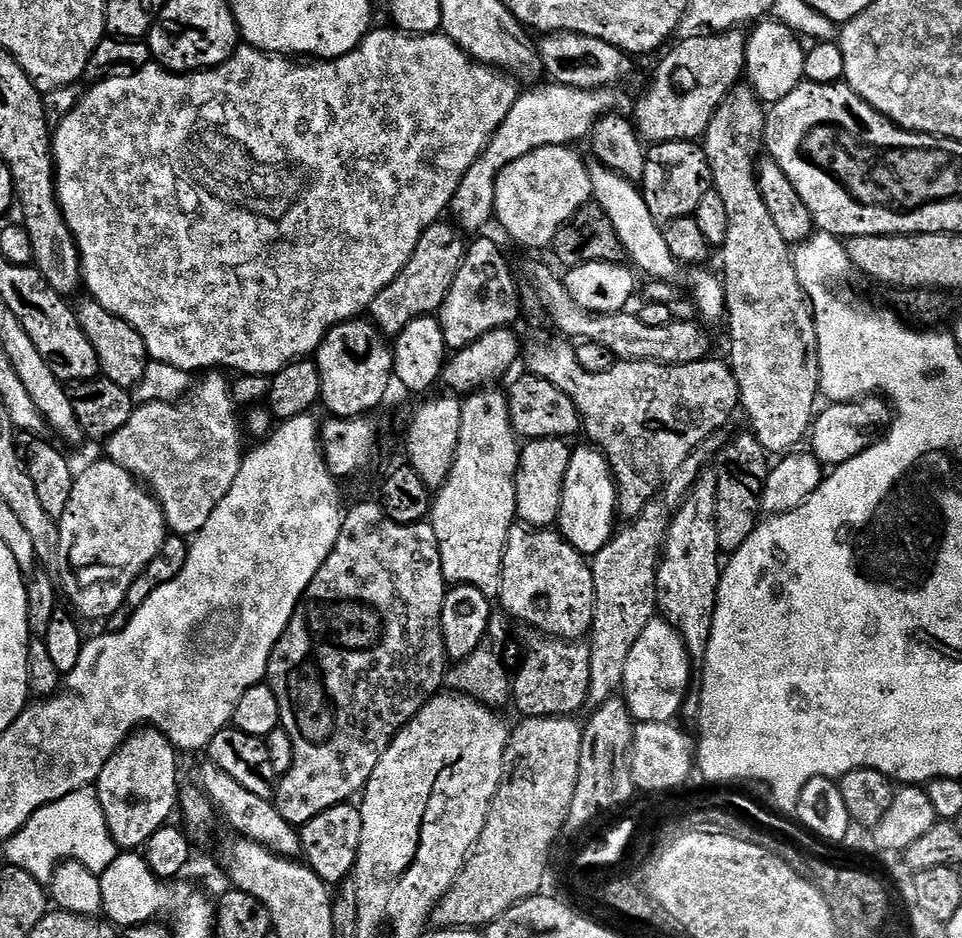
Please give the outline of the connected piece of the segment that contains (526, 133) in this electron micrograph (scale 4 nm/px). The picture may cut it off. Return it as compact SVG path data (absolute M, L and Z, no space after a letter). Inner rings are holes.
M548 82L548 85L540 86L530 92L523 91L511 105L509 114L500 127L500 135L502 134L506 140L516 139L516 150L514 150L516 156L524 156L525 153L538 148L567 147L580 139L583 141L590 134L597 120L613 109L611 107L614 104L614 96L611 92L612 90L608 88L570 88L555 82Z

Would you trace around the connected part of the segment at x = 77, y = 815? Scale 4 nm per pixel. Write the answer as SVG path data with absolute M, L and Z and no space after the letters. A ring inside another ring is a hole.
M91 787L78 788L62 799L39 808L33 816L28 817L24 827L7 841L6 847L8 847L9 858L13 860L11 863L17 868L23 868L35 878L40 876L40 868L50 867L55 860L72 860L68 862L75 862L81 869L87 869L89 873L99 874L104 872L110 862L118 856L118 847L108 832L103 808Z

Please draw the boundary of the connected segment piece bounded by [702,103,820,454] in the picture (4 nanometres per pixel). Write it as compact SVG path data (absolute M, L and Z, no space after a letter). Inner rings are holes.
M759 103L756 104L736 104L729 110L728 116L721 115L704 133L702 137L702 147L704 149L704 157L708 160L708 171L710 173L710 184L714 191L718 194L718 198L722 198L723 205L726 206L726 238L724 243L719 245L720 252L720 268L722 273L722 283L724 286L724 302L726 305L726 325L728 324L728 336L732 339L732 360L730 359L730 367L732 375L736 377L736 387L738 389L738 404L744 412L749 416L747 427L750 429L756 441L769 454L787 454L797 446L805 443L806 437L809 435L812 421L817 415L816 396L820 392L820 377L817 369L814 367L814 360L808 357L808 320L810 324L810 308L806 303L804 289L800 286L800 279L796 273L796 265L794 256L791 256L790 245L782 238L782 234L778 234L778 228L774 226L774 220L770 218L770 210L766 210L766 204L762 202L760 189L756 185L756 169L758 167L756 151L761 151L764 143L764 122L766 112Z

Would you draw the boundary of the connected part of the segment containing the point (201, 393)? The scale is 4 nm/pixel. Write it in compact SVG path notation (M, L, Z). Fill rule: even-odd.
M212 370L207 373L208 376L200 385L195 385L194 391L187 398L177 400L176 403L168 403L166 401L151 401L148 404L142 404L133 407L128 414L128 421L121 428L107 437L108 452L107 459L117 463L129 472L136 480L146 485L147 491L155 497L157 503L160 504L161 510L164 512L167 527L171 529L175 535L191 538L202 530L202 526L206 526L206 522L210 522L216 515L216 507L222 502L222 498L226 498L226 494L233 485L234 478L238 476L240 469L240 461L242 459L242 451L240 452L240 428L242 432L242 424L236 421L236 404L232 401L232 388L228 385L228 380L223 371ZM146 438L170 438L170 448L172 454L176 454L176 450L186 448L186 464L182 466L172 466L176 470L184 468L182 472L182 482L178 480L180 476L174 474L170 476L170 484L166 482L166 488L170 492L162 492L158 488L158 484L154 484L152 478L146 474L146 452L150 448L146 448Z

